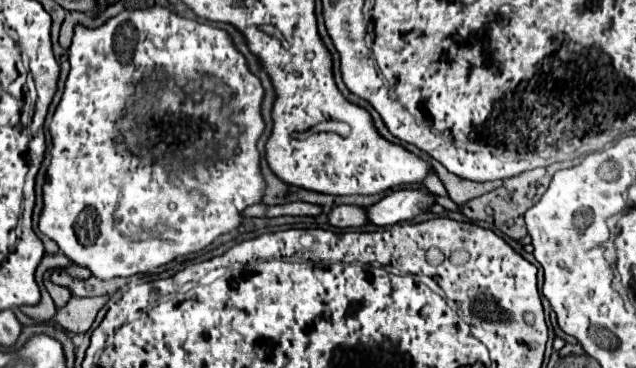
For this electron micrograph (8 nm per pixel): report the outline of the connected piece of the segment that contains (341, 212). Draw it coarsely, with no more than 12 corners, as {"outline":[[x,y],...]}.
{"outline":[[336,206],[330,210],[334,228],[358,228],[368,222],[362,206]]}

